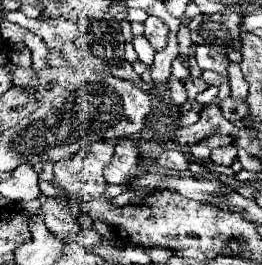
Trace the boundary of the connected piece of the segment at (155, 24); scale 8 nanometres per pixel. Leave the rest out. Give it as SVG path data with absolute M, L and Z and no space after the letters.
M148 16L148 20L144 22L144 36L148 38L148 42L154 50L162 50L166 46L168 28L164 26L164 22L160 18Z

